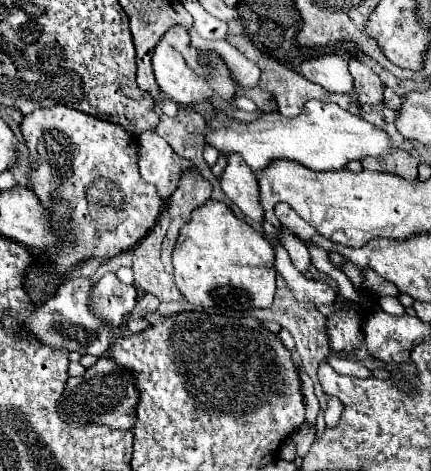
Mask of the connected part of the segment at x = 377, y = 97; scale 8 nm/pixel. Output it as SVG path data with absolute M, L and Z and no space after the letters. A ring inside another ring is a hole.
M350 58L350 72L354 76L354 92L360 104L380 104L384 100L384 82L380 80L380 76L366 66L364 62L360 62L358 58Z

